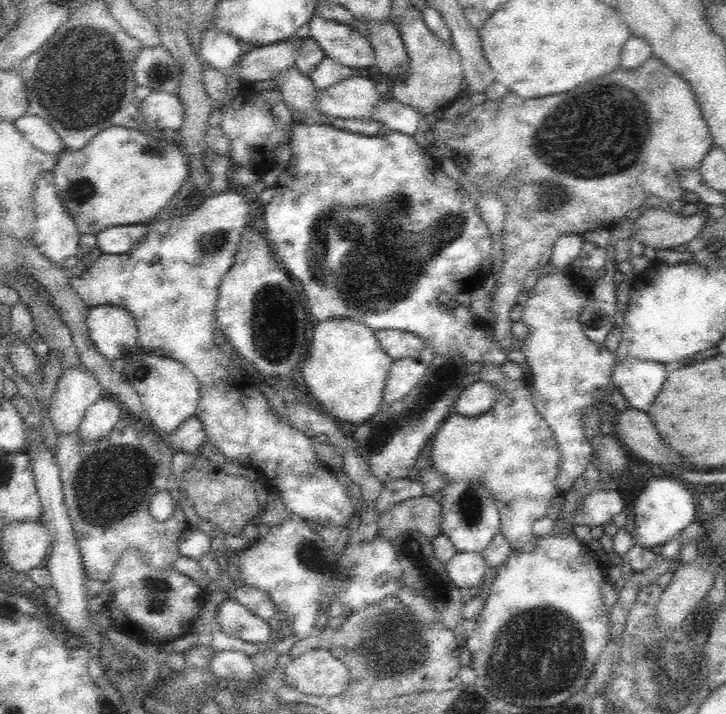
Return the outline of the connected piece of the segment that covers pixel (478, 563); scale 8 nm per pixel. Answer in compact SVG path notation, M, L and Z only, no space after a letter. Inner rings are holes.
M457 552L445 563L447 575L458 588L476 588L487 564L480 552Z

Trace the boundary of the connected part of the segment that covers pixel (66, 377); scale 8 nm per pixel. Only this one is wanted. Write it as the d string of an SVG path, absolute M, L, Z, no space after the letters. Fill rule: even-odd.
M85 367L66 369L56 384L46 416L57 434L72 434L78 430L90 405L102 396L98 380Z

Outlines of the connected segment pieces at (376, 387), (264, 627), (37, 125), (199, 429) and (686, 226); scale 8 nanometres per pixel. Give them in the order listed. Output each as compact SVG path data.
M350 318L329 319L313 329L310 350L302 358L301 373L312 398L318 400L332 418L360 424L370 420L384 403L383 391L392 361L378 342L375 332L361 321Z
M231 598L217 606L214 622L220 625L222 632L237 636L244 642L260 644L270 641L268 621L252 614L246 606Z
M27 112L15 120L13 125L22 133L24 139L38 150L50 153L52 156L57 156L65 150L58 133L52 130L49 122L40 117Z
M194 415L184 420L174 432L165 436L165 440L176 453L179 451L198 453L202 444L207 441L207 436L202 421Z
M661 205L652 207L630 224L632 240L658 250L674 249L698 237L708 223L704 206L690 216Z

